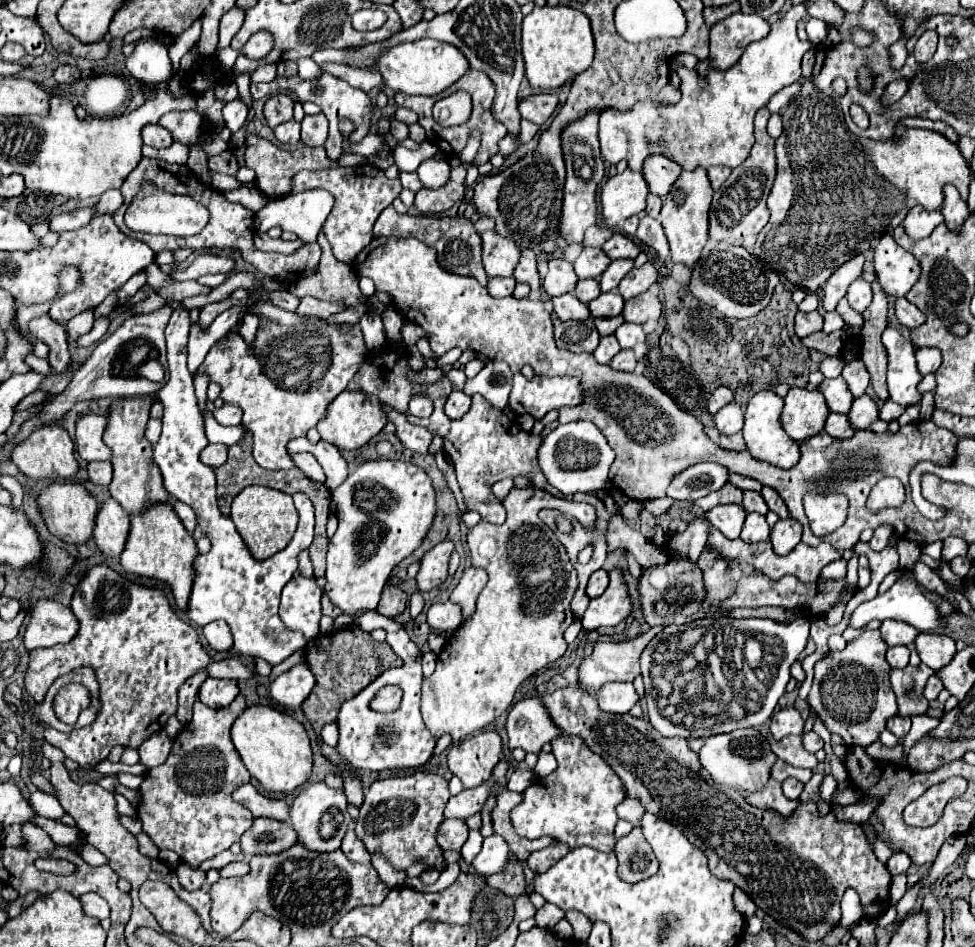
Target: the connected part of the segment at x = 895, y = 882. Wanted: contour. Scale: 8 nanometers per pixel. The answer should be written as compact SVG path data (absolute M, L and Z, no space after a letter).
M898 875L898 877L892 877L892 889L890 889L890 899L892 903L896 903L904 893L906 893L906 875Z

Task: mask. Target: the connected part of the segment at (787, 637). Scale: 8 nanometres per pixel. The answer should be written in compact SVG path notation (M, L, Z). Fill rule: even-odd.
M798 617L790 623L776 623L772 619L732 619L734 621L734 627L738 631L748 631L746 635L746 641L744 641L744 659L746 663L752 667L752 669L764 669L766 667L766 675L770 675L770 689L764 697L764 703L762 707L756 711L756 713L750 713L746 715L744 719L740 721L730 721L730 723L720 723L720 725L714 725L712 729L694 729L694 731L688 731L686 727L678 727L678 725L672 725L666 717L660 715L660 709L656 707L654 699L652 699L652 679L650 679L650 671L652 671L652 665L654 665L654 659L652 659L652 653L656 653L656 645L666 637L664 629L662 633L658 633L644 649L644 653L640 655L640 667L642 667L642 678L645 687L645 698L648 701L648 719L652 723L652 727L656 731L660 731L664 737L686 737L686 739L694 739L694 737L708 737L708 735L716 735L716 733L728 733L728 731L734 731L734 729L740 729L740 727L758 727L762 723L766 723L774 711L774 707L778 705L778 699L784 695L786 691L786 683L790 681L790 667L792 663L798 659L798 655L804 651L806 643L808 643L808 637L810 637L810 627L808 627L808 619L806 617ZM764 647L766 647L766 663L764 663Z

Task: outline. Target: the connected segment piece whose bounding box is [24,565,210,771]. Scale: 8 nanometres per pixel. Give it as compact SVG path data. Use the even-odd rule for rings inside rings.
M106 565L94 567L84 581L78 585L74 597L72 597L72 613L80 619L80 631L78 635L66 644L54 645L54 647L38 647L30 651L30 663L24 677L24 689L34 699L34 703L40 703L50 689L50 685L62 677L68 675L80 667L90 667L96 671L96 679L100 685L100 711L96 719L82 727L74 729L70 733L60 733L52 729L50 725L44 725L44 739L56 747L60 747L68 759L78 763L80 771L92 771L96 765L100 765L110 749L114 745L122 747L138 747L146 735L152 735L154 731L160 731L168 717L176 713L178 709L178 689L180 685L190 679L194 673L204 669L206 663L210 663L208 653L204 651L202 643L198 641L196 629L182 621L166 601L162 591L148 589L138 585L136 581L130 581L130 577L122 577L116 571L112 571Z

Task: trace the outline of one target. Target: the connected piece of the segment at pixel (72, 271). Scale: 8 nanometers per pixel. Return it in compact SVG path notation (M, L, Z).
M64 265L58 273L58 295L62 297L62 295L72 293L80 285L80 277L82 277L82 273L78 271L78 267Z

